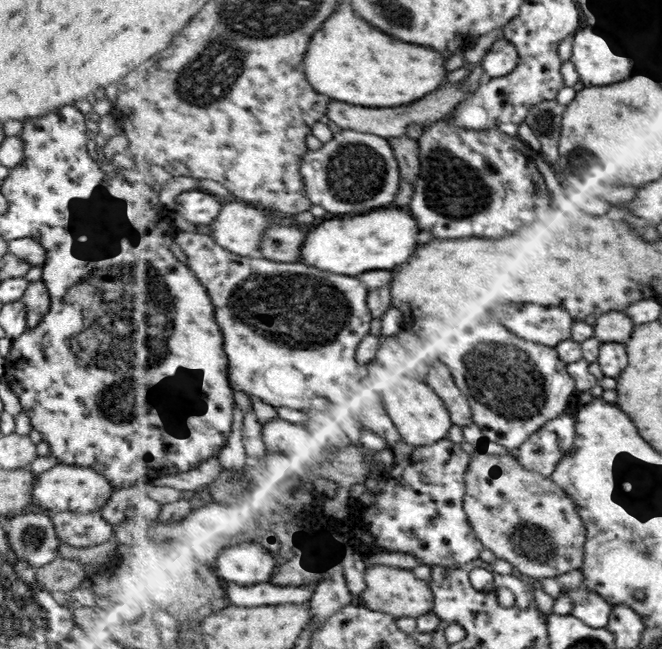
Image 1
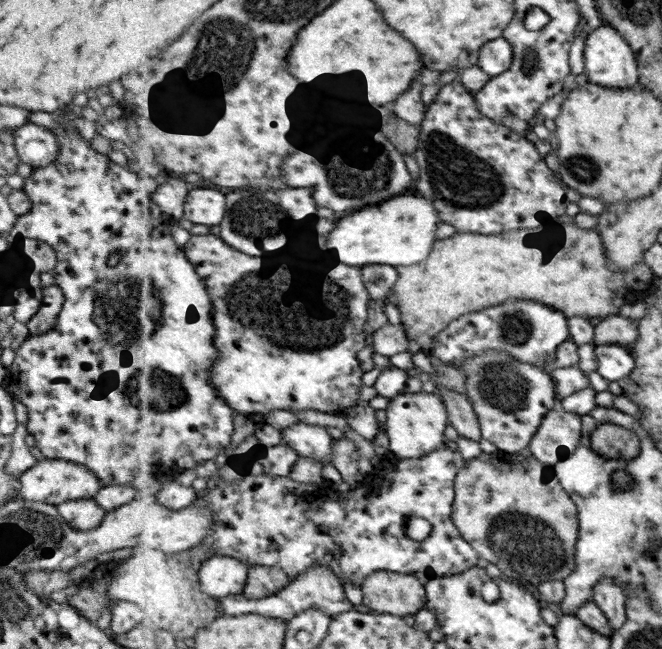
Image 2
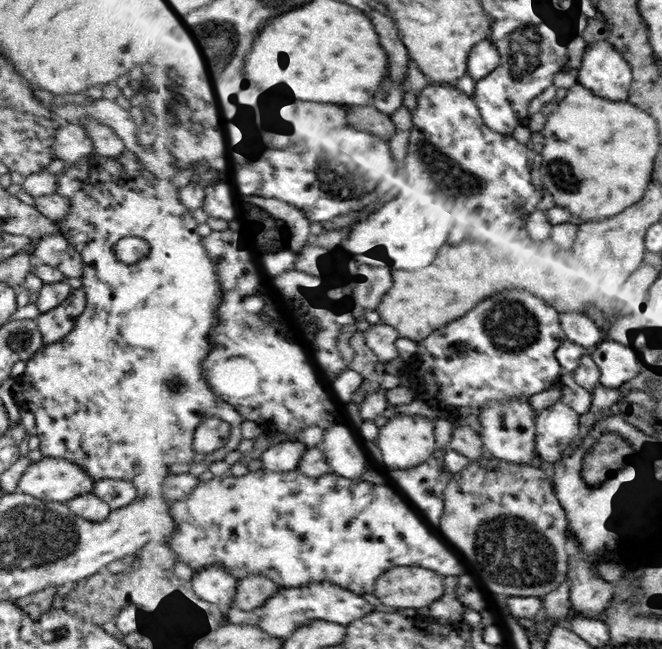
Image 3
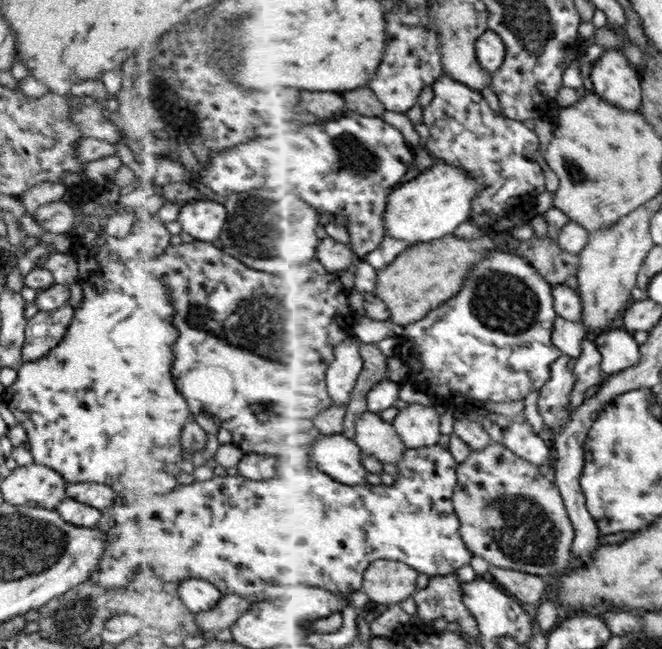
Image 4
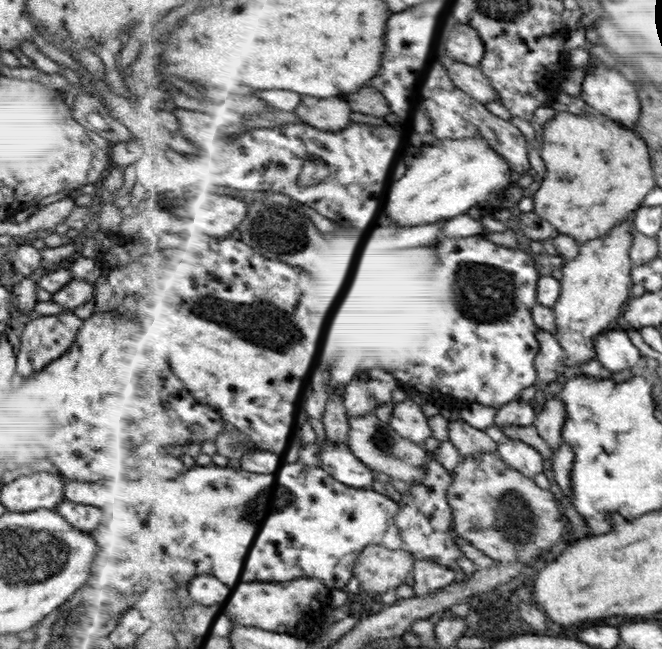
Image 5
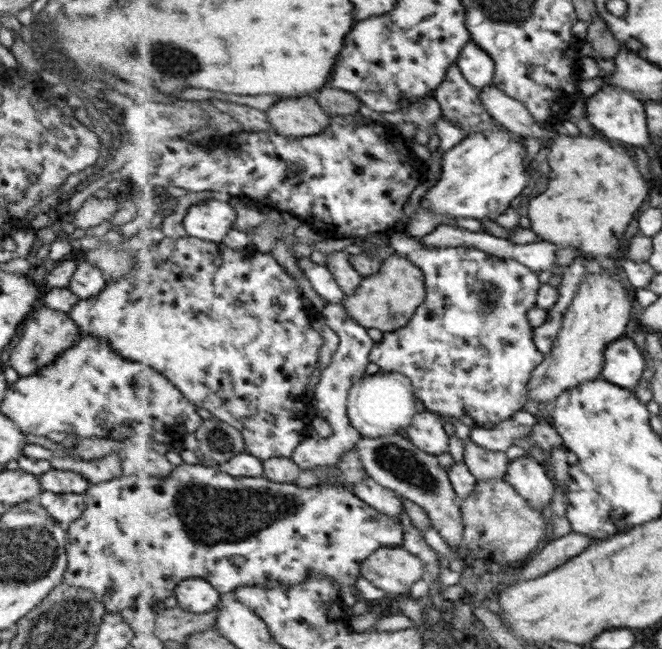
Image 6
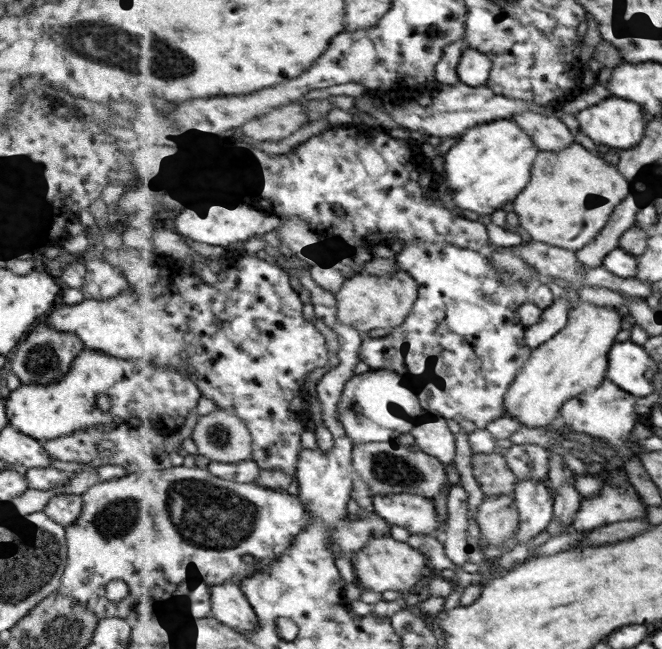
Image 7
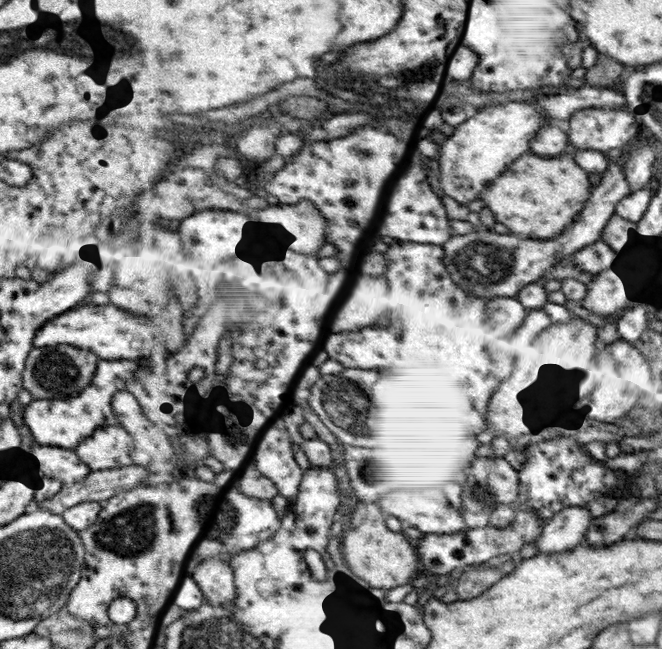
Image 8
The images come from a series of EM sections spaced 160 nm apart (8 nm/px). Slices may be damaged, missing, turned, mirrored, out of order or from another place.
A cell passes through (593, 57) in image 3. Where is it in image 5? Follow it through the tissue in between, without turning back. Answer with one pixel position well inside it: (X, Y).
(605, 90)

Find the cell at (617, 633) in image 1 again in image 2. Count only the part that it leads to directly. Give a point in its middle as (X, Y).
(610, 595)

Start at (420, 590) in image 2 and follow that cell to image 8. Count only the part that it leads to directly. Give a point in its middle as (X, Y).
(382, 558)

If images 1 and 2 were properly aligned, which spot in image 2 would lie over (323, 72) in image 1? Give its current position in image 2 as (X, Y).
(327, 68)

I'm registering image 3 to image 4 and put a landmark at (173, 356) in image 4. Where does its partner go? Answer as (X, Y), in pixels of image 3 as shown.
(191, 346)

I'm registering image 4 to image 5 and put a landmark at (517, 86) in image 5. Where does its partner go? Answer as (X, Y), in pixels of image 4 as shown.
(530, 92)

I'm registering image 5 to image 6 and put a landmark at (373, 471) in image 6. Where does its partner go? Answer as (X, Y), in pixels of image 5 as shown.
(361, 459)

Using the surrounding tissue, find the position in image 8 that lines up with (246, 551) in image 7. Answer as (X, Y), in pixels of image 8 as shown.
(238, 547)

